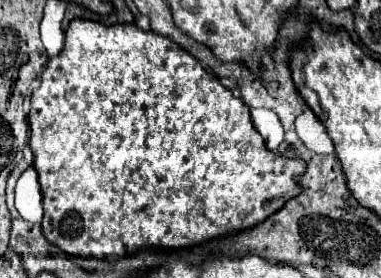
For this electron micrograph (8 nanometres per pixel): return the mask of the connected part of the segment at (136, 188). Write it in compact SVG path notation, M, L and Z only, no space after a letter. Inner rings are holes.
M74 19L70 23L70 27L66 29L64 49L60 51L60 55L52 57L48 61L48 65L42 73L42 85L32 93L30 101L32 101L32 105L30 105L30 113L28 113L28 121L30 121L30 141L28 143L34 153L34 169L38 173L38 181L40 181L40 189L42 189L42 197L44 197L42 231L44 231L44 237L66 255L120 259L126 255L134 255L142 249L178 251L184 247L196 247L210 239L236 235L240 231L256 227L258 223L266 221L270 213L282 209L286 201L300 195L300 191L302 191L300 177L306 171L306 163L302 159L288 159L288 157L282 157L282 155L270 151L266 147L262 135L254 129L248 107L242 103L242 99L236 99L230 89L226 89L214 75L210 75L194 57L184 53L180 45L176 45L174 41L170 41L168 37L162 37L158 33L142 31L136 25L106 27L102 23L88 21L88 19ZM196 67L200 67L200 71L204 75L196 75Z

